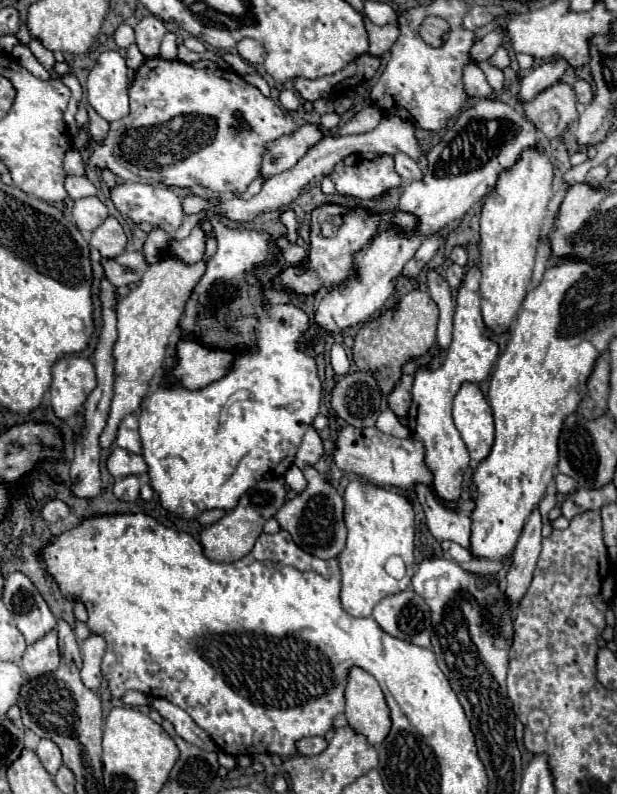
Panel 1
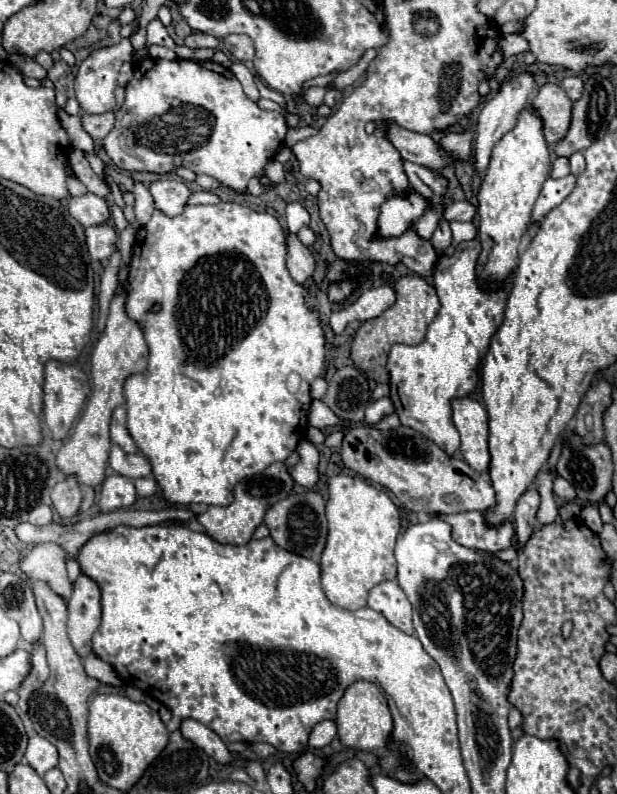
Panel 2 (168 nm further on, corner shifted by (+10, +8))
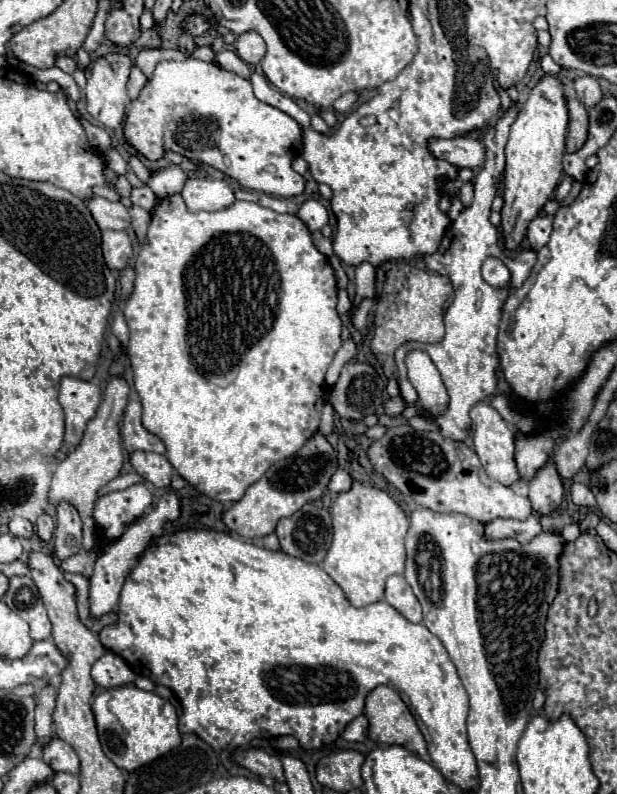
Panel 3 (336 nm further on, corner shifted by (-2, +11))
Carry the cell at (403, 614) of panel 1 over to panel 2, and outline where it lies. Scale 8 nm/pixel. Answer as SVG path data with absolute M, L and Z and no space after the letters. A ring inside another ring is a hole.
M396 581L378 583L368 595L368 607L382 613L392 625L412 635L412 607Z

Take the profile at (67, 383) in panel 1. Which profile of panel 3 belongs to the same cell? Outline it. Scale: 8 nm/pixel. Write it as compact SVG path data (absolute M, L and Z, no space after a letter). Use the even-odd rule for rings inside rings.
M64 376L60 380L60 396L58 402L66 416L66 436L68 444L78 444L82 440L82 432L86 422L96 414L100 404L102 388L94 382L80 380L74 376Z

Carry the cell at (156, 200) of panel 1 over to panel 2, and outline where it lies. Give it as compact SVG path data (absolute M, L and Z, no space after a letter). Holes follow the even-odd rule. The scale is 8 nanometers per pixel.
M158 179L150 185L150 193L154 197L156 209L166 213L168 217L176 217L184 211L186 201L190 197L190 189L186 183L176 179Z

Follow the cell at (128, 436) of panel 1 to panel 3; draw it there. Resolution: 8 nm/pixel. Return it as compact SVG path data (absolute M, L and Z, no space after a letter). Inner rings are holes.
M132 400L128 402L126 406L126 414L122 418L122 442L124 442L124 448L128 452L134 452L134 450L144 450L144 452L156 452L156 454L164 454L166 448L164 444L160 442L160 438L156 438L154 434L150 434L142 422L140 422L140 416L142 416L142 404L138 400Z

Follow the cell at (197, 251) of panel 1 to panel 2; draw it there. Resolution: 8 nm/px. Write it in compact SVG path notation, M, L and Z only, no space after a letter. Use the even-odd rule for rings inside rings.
M238 203L188 205L188 207L184 209L184 213L178 215L178 217L166 217L166 215L162 215L162 211L156 209L154 215L152 215L152 219L150 219L144 227L140 227L140 231L138 231L138 235L136 235L134 259L132 259L132 263L130 263L130 267L128 267L128 293L126 293L126 303L124 303L124 307L126 307L126 315L142 327L144 337L146 337L146 343L148 343L148 349L150 349L150 355L148 355L148 367L146 367L146 371L130 375L130 377L126 379L126 383L124 383L124 397L126 397L126 411L128 411L128 431L130 431L132 439L136 441L138 449L140 449L140 451L146 455L146 459L150 461L152 473L154 473L158 485L162 487L164 497L166 497L168 501L172 501L172 503L182 503L182 505L190 505L190 503L230 505L230 503L232 503L232 489L234 489L234 485L236 485L238 481L242 481L242 479L246 479L246 477L252 477L252 475L264 471L270 463L286 461L288 455L298 447L298 443L300 443L302 437L306 435L306 429L308 429L308 409L310 409L310 403L312 403L312 397L310 397L310 383L312 383L312 381L322 373L322 369L324 369L324 363L326 363L326 335L324 335L324 329L322 329L322 325L320 325L320 313L308 309L308 305L306 305L308 287L296 283L296 281L290 277L288 269L286 269L286 253L288 253L288 251L286 251L286 233L284 233L284 229L282 229L282 225L278 223L278 219L276 219L274 215L270 215L270 213L258 213L258 211L254 211L254 209L250 209L250 207L244 207L244 205L238 205ZM154 305L160 305L160 309L158 309L158 311L152 311ZM290 373L294 373L292 391L290 391L290 387L288 387L288 377L290 377ZM238 385L240 385L240 387L238 387ZM186 405L188 405L188 407L186 407ZM190 405L192 405L192 407L190 407ZM236 425L238 425L238 427L236 427Z

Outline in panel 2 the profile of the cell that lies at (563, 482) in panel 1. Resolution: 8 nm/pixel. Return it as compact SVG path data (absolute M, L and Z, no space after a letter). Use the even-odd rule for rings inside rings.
M556 477L556 481L554 481L554 493L556 493L560 499L564 499L564 501L574 501L574 499L576 499L574 487L572 487L566 479L562 479L562 477Z

